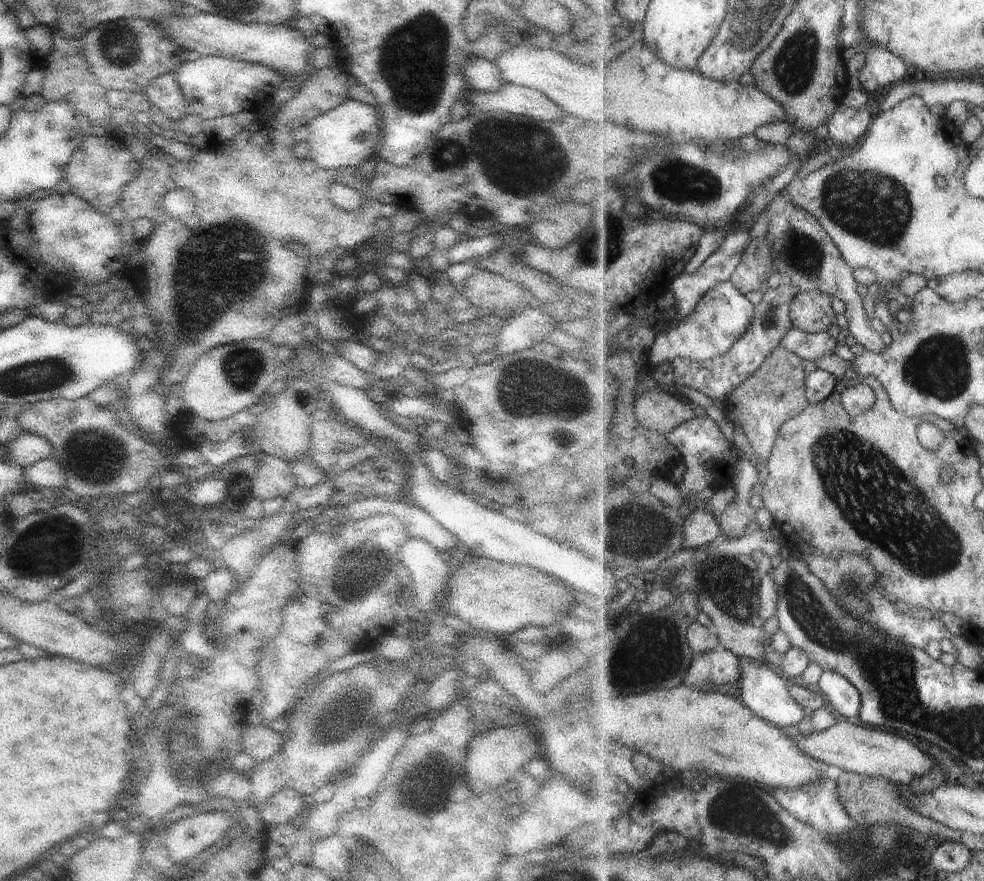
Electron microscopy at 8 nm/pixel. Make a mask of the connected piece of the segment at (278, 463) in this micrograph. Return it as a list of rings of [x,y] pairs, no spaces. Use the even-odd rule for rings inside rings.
[[[265,451],[237,458],[228,472],[247,477],[251,483],[252,496],[260,502],[275,496],[285,500],[295,487],[299,487],[291,465]]]

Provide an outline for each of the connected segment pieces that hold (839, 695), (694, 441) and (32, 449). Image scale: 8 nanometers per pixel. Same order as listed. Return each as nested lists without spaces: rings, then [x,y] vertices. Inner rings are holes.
[[[825,671],[819,679],[818,688],[829,701],[832,710],[845,718],[857,718],[862,705],[859,689],[842,674]]]
[[[707,415],[695,417],[683,424],[680,424],[668,435],[668,441],[679,450],[682,456],[681,462],[686,466],[686,472],[677,486],[684,494],[698,494],[705,488],[712,487],[718,489],[728,475],[732,475],[732,470],[737,462],[738,456],[735,454],[733,443],[722,434],[720,424],[712,420]]]
[[[21,433],[10,442],[12,459],[22,468],[41,459],[52,456],[52,446],[48,440],[33,433]]]

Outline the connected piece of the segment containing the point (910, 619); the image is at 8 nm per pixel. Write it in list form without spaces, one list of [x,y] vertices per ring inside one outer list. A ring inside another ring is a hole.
[[[807,550],[802,555],[793,557],[805,561],[820,579],[823,579],[840,603],[856,617],[861,617],[864,621],[871,623],[880,631],[885,631],[890,637],[903,641],[915,648],[925,649],[926,644],[932,640],[943,640],[951,638],[951,632],[939,618],[931,620],[920,619],[909,613],[901,612],[895,602],[891,602],[883,596],[877,586],[878,571],[863,558],[853,555],[845,555],[835,560],[834,557],[824,557],[815,554],[813,550]]]

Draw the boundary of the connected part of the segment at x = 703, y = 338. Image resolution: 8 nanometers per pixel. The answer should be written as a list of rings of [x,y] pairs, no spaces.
[[[731,280],[716,284],[700,297],[694,314],[671,329],[652,334],[648,351],[649,365],[672,361],[675,357],[704,361],[724,355],[746,331],[753,320],[755,309],[755,305],[749,302],[749,298]]]

